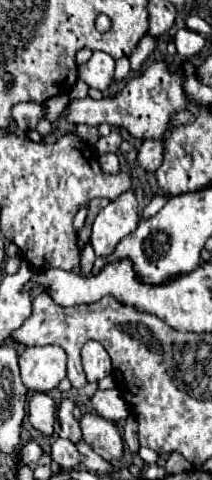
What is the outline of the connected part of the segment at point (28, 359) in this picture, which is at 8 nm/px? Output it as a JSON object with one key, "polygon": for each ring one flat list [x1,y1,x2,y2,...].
{"polygon":[[57,345,27,347,19,355,19,367,27,389,35,393,47,393,55,389,67,375,67,357]]}

